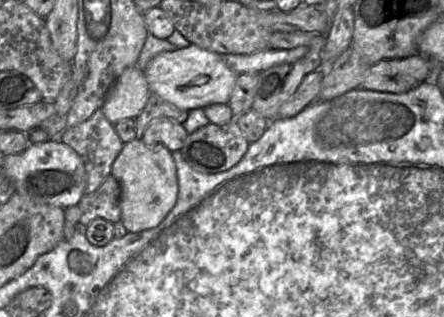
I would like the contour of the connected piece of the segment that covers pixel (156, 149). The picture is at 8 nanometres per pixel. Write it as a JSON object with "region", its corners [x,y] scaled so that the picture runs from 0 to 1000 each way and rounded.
{"region":[[[304,435],[279,454],[252,521],[250,549],[273,590],[273,697],[286,732],[315,732],[356,713],[399,634],[399,533],[387,479],[369,457],[331,461]]]}

